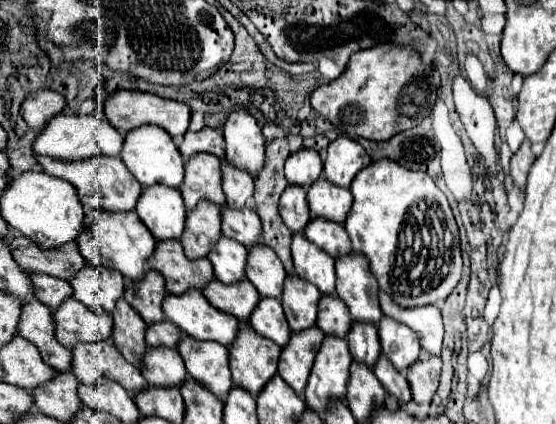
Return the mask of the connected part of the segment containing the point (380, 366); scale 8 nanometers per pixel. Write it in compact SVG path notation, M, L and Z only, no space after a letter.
M382 353L382 355L378 357L378 361L374 363L372 371L374 371L374 375L378 377L378 381L382 383L382 387L384 387L386 391L390 391L392 395L396 395L400 403L410 401L412 395L410 395L410 385L408 385L408 381L406 381L406 377L390 363L390 359L388 359L384 353Z

